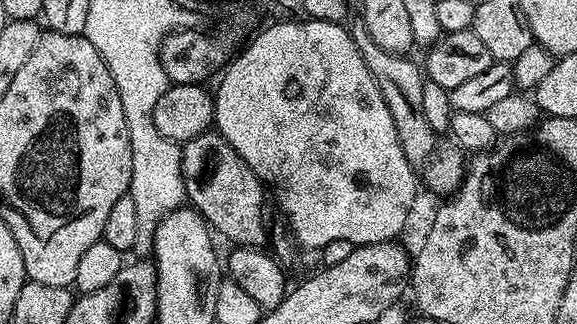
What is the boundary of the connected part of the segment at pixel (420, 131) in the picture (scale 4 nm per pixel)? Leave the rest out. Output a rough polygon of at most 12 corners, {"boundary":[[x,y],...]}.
{"boundary":[[352,35],[396,122],[408,162],[425,165],[436,133],[422,109],[423,69]]}

